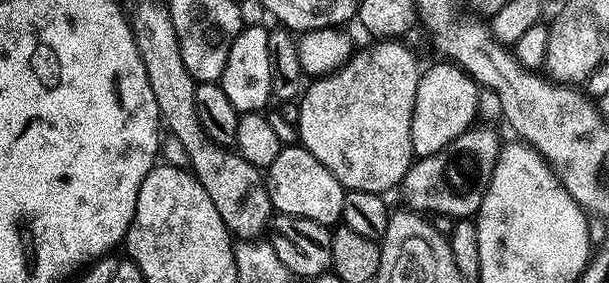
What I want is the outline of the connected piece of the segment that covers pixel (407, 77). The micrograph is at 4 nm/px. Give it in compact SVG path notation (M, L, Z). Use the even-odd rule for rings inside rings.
M377 39L366 49L358 48L345 64L333 73L327 73L308 82L299 104L299 141L311 151L346 190L371 191L382 195L388 189L396 190L407 175L415 158L411 143L411 119L415 111L415 91L423 72L417 66L417 57L401 39Z

